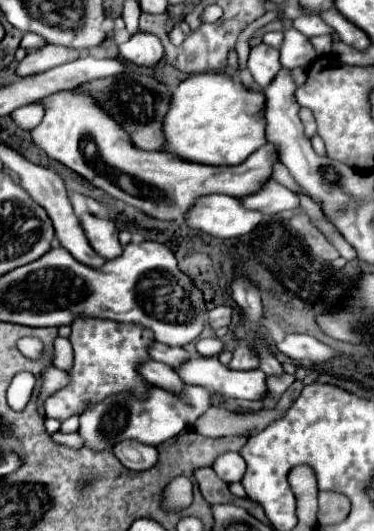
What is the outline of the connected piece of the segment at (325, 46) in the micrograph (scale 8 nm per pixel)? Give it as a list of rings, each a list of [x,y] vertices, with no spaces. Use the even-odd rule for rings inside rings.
[[[316,36],[316,38],[312,38],[310,42],[312,42],[312,46],[316,48],[316,52],[318,52],[320,56],[330,54],[330,50],[332,50],[332,36]]]

